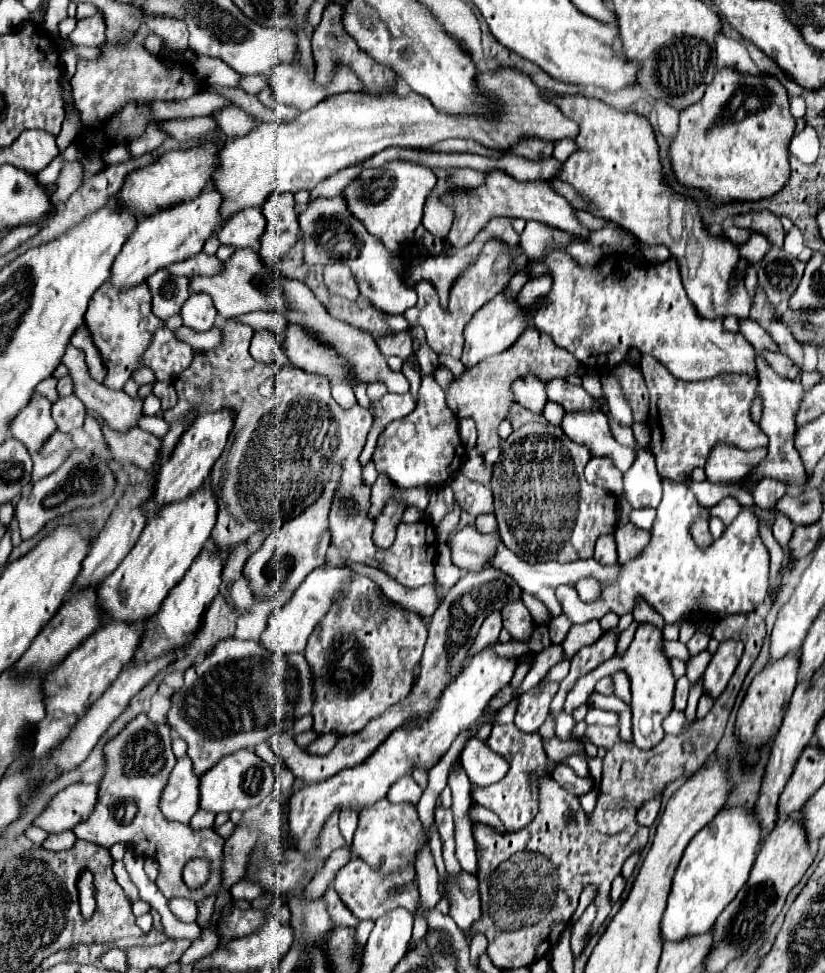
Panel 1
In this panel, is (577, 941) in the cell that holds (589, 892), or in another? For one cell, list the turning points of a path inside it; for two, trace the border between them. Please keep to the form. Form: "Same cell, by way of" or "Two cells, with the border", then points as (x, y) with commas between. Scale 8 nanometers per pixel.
Two cells, with the border (571, 923), (577, 922), (585, 908), (593, 903)

